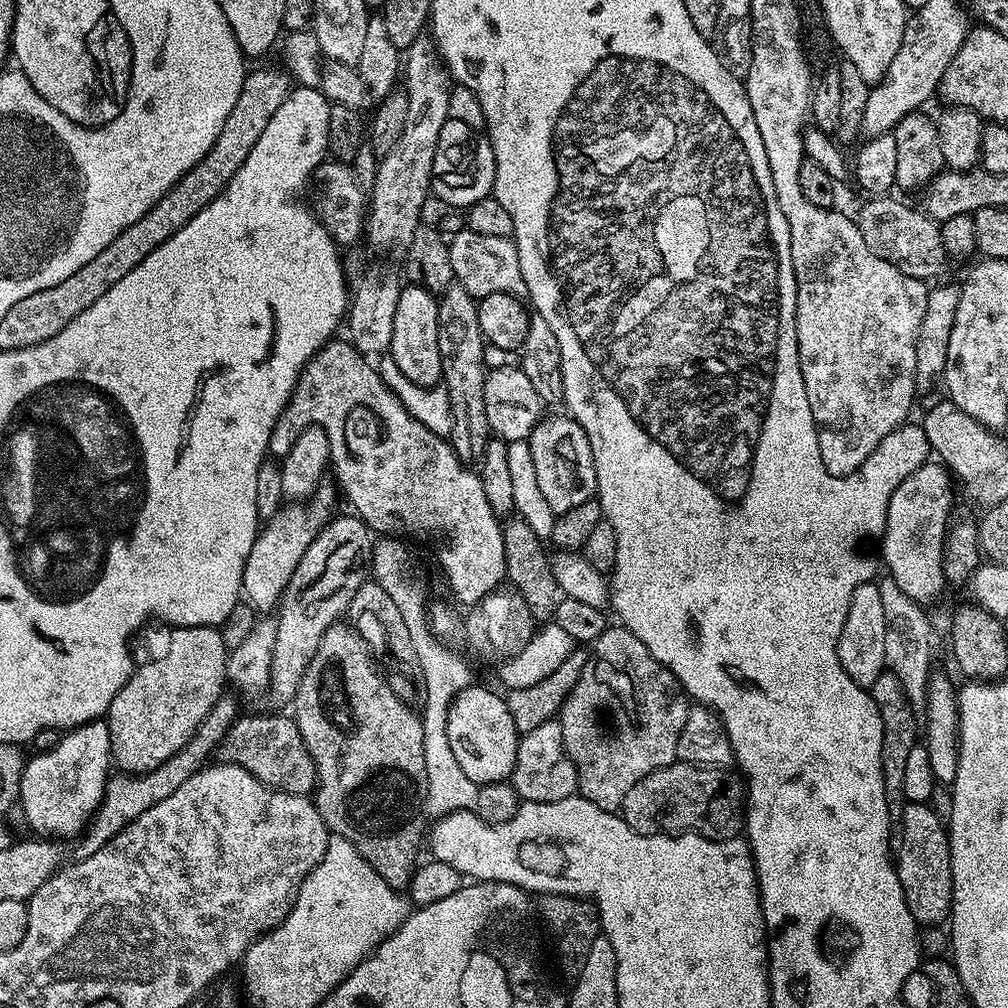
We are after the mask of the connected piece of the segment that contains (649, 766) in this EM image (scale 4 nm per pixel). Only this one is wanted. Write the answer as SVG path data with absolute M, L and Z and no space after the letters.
M609 626L591 645L586 666L558 713L558 719L562 726L564 749L568 751L568 757L576 768L579 795L586 797L590 802L594 802L594 806L602 806L607 812L616 812L623 805L626 794L630 794L630 789L638 786L638 782L642 782L642 778L646 778L646 774L650 774L656 768L677 763L678 738L682 738L682 726L686 726L689 707L689 697L686 695L683 686L677 682L676 675L666 666L662 666L662 662L658 662L658 658L654 658L654 654L650 654L650 650L646 650L646 646L642 642L638 642L638 638L634 638L634 634L630 634L628 628Z

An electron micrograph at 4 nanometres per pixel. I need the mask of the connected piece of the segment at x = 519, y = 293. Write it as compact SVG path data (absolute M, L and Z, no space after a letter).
M467 230L457 231L453 236L456 237L451 237L448 249L450 262L454 265L455 283L462 285L471 296L477 298L499 292L517 298L527 297L528 291L522 278L515 239L489 238L486 234Z

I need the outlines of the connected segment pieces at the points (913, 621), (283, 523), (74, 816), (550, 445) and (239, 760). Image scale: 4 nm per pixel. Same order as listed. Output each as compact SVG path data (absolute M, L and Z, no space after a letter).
M890 578L879 581L880 593L882 594L882 606L886 610L886 658L884 659L887 671L893 672L902 682L902 690L906 690L906 698L910 706L917 714L928 711L928 681L934 675L932 659L936 656L936 632L932 629L932 620L927 616L925 605L914 602L902 590L898 590L898 582Z
M321 483L307 501L299 506L281 507L275 518L261 527L254 546L250 546L250 558L246 558L246 566L242 570L242 596L257 613L271 613L268 611L271 608L273 611L279 605L284 587L290 582L294 570L298 570L298 562L302 562L302 554L306 554L310 542L314 542L320 529L333 519L332 507L336 504L336 496L338 500L338 492L329 484Z
M103 719L91 720L89 724L83 724L77 728L65 731L61 735L58 746L54 746L50 750L45 752L36 752L32 757L25 759L24 769L22 770L22 782L20 783L20 799L18 801L18 808L24 811L24 820L33 828L35 835L40 838L51 838L57 842L67 841L67 836L72 836L71 838L76 838L83 833L84 829L88 827L88 822L91 820L93 814L96 812L96 808L102 802L104 797L104 788L108 785L108 777L110 775L110 765L113 763L112 759L112 747L110 746L110 730L108 729L107 723Z
M563 415L541 419L527 438L530 454L534 457L534 470L538 473L538 487L542 489L550 510L554 510L557 516L596 496L596 471L590 442L580 423L571 415Z
M241 715L230 726L226 738L220 744L218 756L223 763L237 764L250 770L254 778L258 778L277 792L311 797L316 787L316 767L310 758L310 750L306 750L302 734L291 715Z

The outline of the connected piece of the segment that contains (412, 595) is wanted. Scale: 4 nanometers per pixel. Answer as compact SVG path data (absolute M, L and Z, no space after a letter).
M380 538L372 549L371 575L377 584L394 598L398 610L402 610L402 619L410 629L410 642L414 642L414 654L418 654L418 662L424 679L422 697L422 750L426 753L426 802L424 811L429 817L449 816L452 812L475 809L478 802L476 793L478 785L466 778L462 766L454 759L454 750L450 750L450 734L446 734L448 711L452 699L463 688L473 687L472 668L456 653L451 652L444 644L436 644L437 637L430 627L430 616L425 610L424 596L420 588L408 577L408 552L401 541L396 538Z

